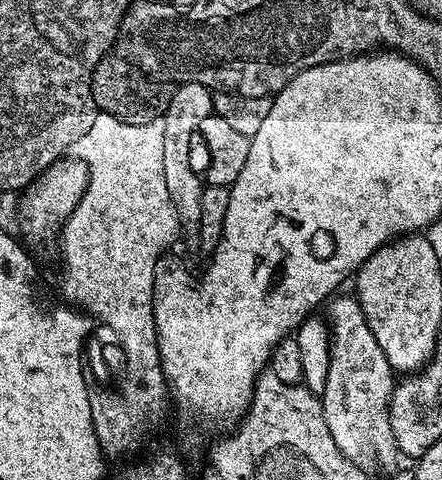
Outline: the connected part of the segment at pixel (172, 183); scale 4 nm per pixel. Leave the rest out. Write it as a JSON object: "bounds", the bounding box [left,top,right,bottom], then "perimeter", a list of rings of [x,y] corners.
{"bounds":[162,84,214,230],"perimeter":[[[179,84],[170,93],[168,110],[162,115],[164,122],[164,182],[168,185],[168,194],[172,206],[176,206],[176,214],[183,225],[190,230],[197,229],[200,210],[202,209],[202,190],[204,180],[194,173],[194,164],[190,161],[190,151],[196,144],[196,133],[200,122],[208,118],[214,111],[214,97],[211,89],[199,84]]]}

